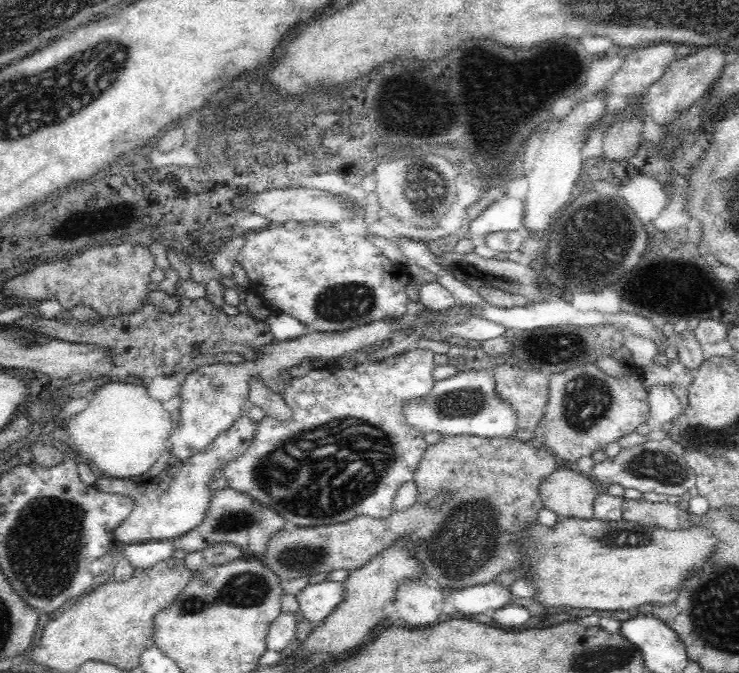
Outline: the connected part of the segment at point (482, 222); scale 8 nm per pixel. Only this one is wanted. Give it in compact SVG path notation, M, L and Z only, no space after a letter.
M502 198L493 202L469 225L466 237L473 244L480 243L486 234L492 232L520 231L524 222L524 204L516 198Z

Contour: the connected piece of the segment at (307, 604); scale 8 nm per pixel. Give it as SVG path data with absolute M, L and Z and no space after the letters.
M322 581L307 585L297 595L298 609L312 624L318 626L347 599L346 586L340 582Z

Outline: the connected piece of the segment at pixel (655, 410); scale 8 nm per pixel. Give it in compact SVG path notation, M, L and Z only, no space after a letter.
M653 385L647 392L650 417L665 427L683 411L680 400L670 385Z

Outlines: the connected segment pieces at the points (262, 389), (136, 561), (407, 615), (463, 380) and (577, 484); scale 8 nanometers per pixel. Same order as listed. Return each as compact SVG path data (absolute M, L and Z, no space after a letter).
M250 379L248 399L264 410L267 418L284 421L291 416L291 408L279 393L273 392L262 379Z
M173 540L150 541L142 542L142 544L124 545L121 557L128 560L134 569L146 570L146 568L152 568L154 564L172 557L174 552Z
M402 579L396 590L397 613L406 624L434 624L443 616L444 599L440 590L430 588L424 579Z
M484 365L468 371L460 370L456 376L435 381L432 390L420 402L406 404L407 419L418 431L438 432L446 435L477 436L482 439L511 438L518 431L516 411L496 392L495 376Z
M564 466L543 479L539 486L540 501L557 514L559 521L592 518L597 495L597 487L589 475Z

